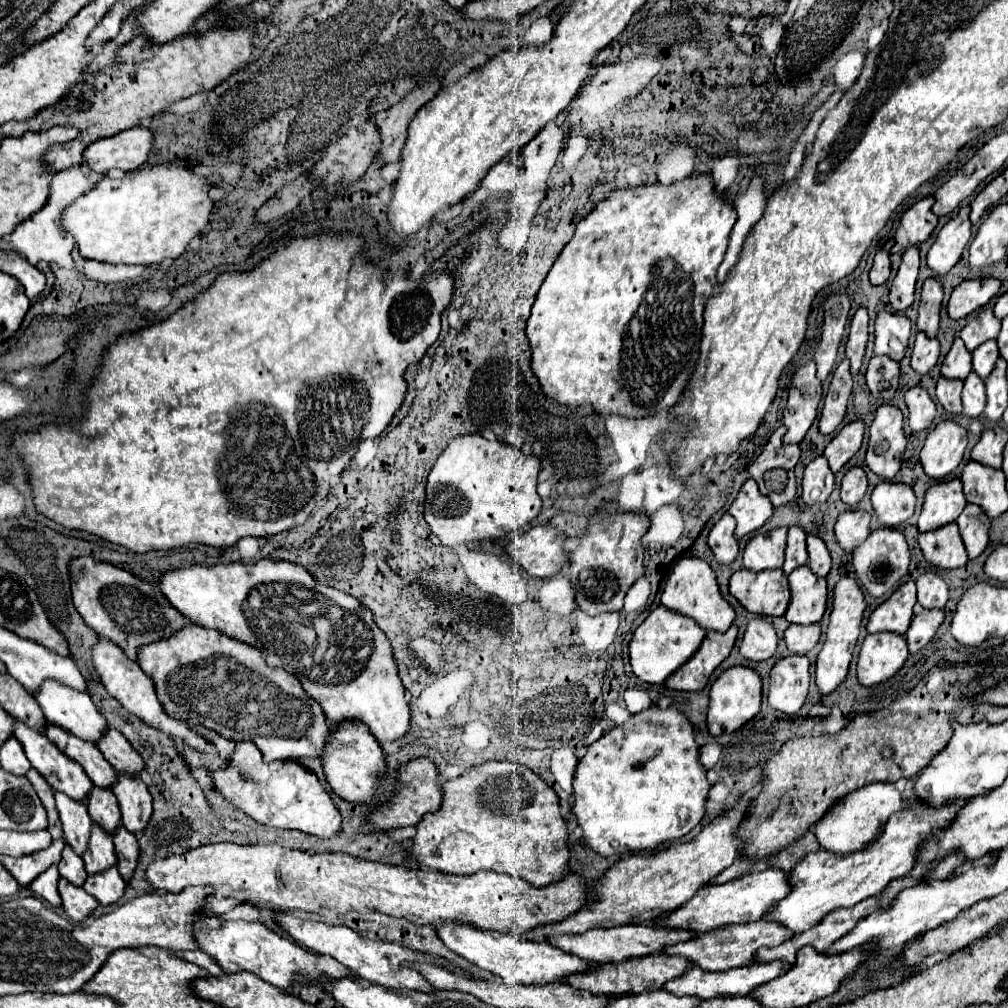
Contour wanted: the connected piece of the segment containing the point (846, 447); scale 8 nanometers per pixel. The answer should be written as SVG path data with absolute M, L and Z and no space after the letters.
M854 420L850 424L846 424L832 438L832 442L824 450L824 456L828 458L828 464L830 464L832 472L838 472L860 450L862 436L864 436L864 422Z

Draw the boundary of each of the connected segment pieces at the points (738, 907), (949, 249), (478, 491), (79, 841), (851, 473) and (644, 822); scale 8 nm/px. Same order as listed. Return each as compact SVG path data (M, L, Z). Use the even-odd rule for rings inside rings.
M780 868L754 870L722 886L700 888L692 900L688 900L678 910L674 910L658 926L660 928L684 928L692 932L708 932L720 926L728 926L728 924L756 922L764 918L764 912L768 912L768 908L772 908L772 904L776 904L776 900L782 900L784 896L788 896L788 874L784 870Z
M962 206L958 214L938 232L936 242L928 250L928 268L936 274L946 274L960 260L964 246L970 240L970 206Z
M480 434L456 436L436 458L436 464L428 474L424 518L430 524L430 530L450 548L454 548L456 544L468 544L470 540L494 538L494 530L514 532L524 524L532 522L540 512L542 500L536 492L538 472L540 460L534 454L524 454L512 444L500 440L490 442Z
M56 792L56 808L64 826L64 838L68 846L82 856L88 848L90 832L92 832L92 818L84 802L72 800L60 792Z
M850 468L846 472L846 476L842 478L842 490L840 490L840 498L844 504L854 506L862 500L864 492L868 488L868 478L866 472L862 468Z
M650 706L650 708L654 708L654 710L644 710L640 714L634 714L624 724L614 726L608 732L604 732L600 740L596 740L594 744L588 746L586 756L580 758L580 762L576 766L576 772L574 772L574 784L572 784L574 786L574 806L572 806L572 812L574 812L576 820L578 820L578 826L582 828L584 844L590 846L596 854L600 854L604 858L610 858L614 854L624 854L626 848L630 852L642 852L642 850L654 850L662 842L678 840L684 834L688 834L704 816L704 804L706 804L706 796L708 796L710 784L706 780L706 770L698 762L698 744L694 742L694 726L676 708L666 708L666 710L660 710L656 706Z

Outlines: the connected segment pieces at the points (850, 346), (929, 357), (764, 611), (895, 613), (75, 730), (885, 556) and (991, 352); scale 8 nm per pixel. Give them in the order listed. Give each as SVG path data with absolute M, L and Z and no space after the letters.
M858 308L856 314L852 316L850 334L848 334L848 342L846 342L846 356L850 360L852 376L856 376L860 370L864 350L866 350L866 340L868 340L868 312L866 312L866 308Z
M918 332L916 340L914 340L914 350L912 350L910 366L916 372L920 372L920 374L928 374L936 366L938 356L940 356L938 340L936 338L930 340L930 338L926 338L924 332Z
M738 570L730 578L730 594L752 614L784 616L790 602L788 578L780 570Z
M906 582L884 604L880 604L872 612L866 630L870 634L894 632L894 634L904 636L910 626L910 620L912 620L912 606L914 604L916 604L916 584Z
M46 680L44 688L34 698L42 706L48 724L60 726L62 730L70 732L72 736L76 736L80 740L96 744L108 732L108 722L104 720L102 714L98 714L98 710L96 710L88 692L76 692L76 690L72 690L64 684L56 684L54 680Z
M878 528L870 532L870 536L852 552L852 566L860 578L860 584L874 596L880 598L888 592L892 592L900 580L908 574L910 564L910 548L900 530L894 528Z
M988 340L988 342L980 344L980 346L972 352L972 358L974 358L974 362L972 362L974 372L984 380L984 378L994 370L996 360L1000 358L1000 354L998 354L998 346L996 346L996 340Z

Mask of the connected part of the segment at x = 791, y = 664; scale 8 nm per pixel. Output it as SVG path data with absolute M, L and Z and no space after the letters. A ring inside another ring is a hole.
M788 656L776 662L770 672L770 686L768 686L768 706L772 710L784 714L796 714L806 696L808 696L808 682L810 682L810 662L806 656Z

